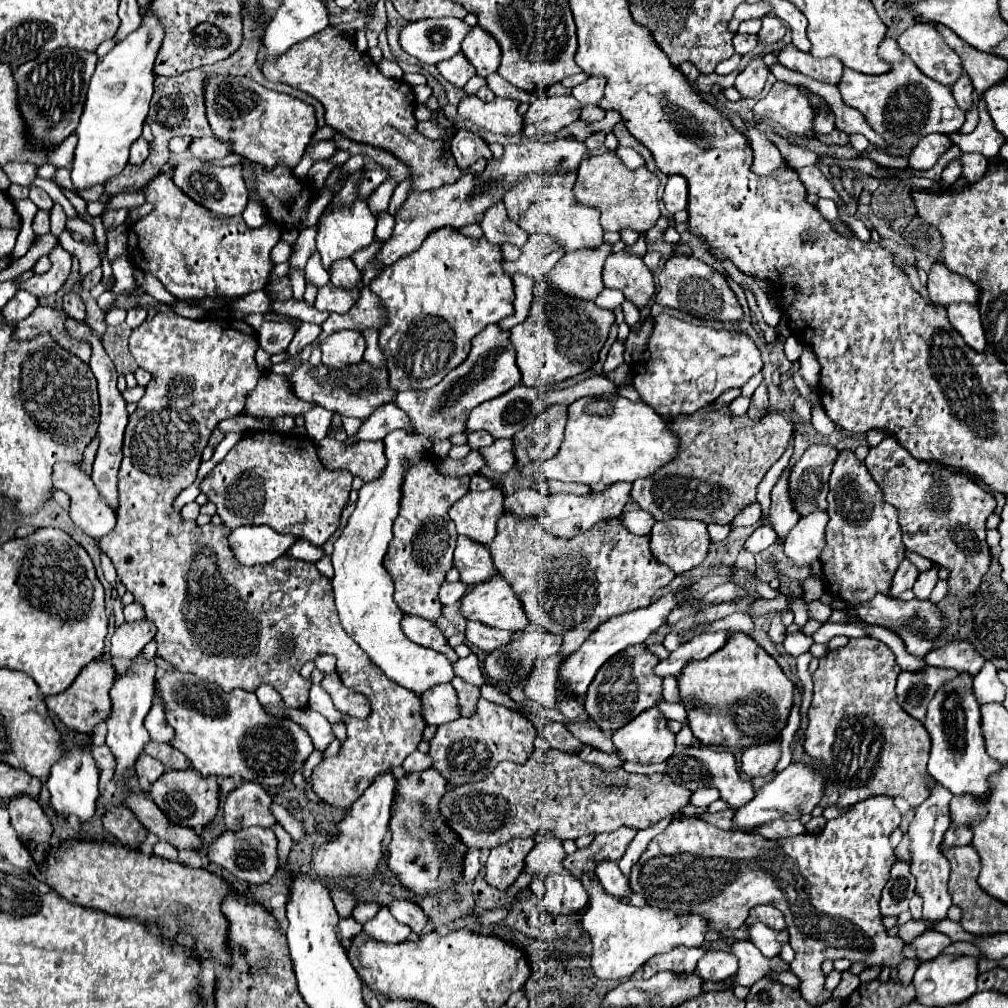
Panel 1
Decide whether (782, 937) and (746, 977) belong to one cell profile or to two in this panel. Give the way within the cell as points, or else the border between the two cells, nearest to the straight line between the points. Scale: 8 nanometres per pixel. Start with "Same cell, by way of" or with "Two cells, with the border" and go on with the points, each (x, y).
Two cells, with the border (750, 940), (759, 948), (759, 951), (761, 951), (761, 953), (765, 957), (773, 958), (779, 956)

